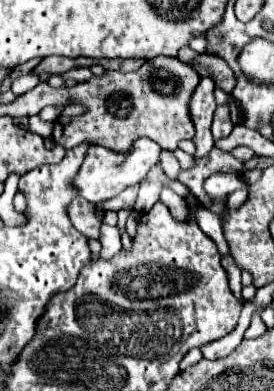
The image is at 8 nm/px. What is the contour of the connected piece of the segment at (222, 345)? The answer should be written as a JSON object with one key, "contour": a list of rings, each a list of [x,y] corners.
{"contour":[[[238,326],[234,332],[230,332],[228,336],[216,340],[216,342],[210,342],[208,346],[202,346],[200,352],[206,360],[218,360],[218,358],[226,358],[240,342],[242,342],[242,336],[246,332],[248,326]]]}

